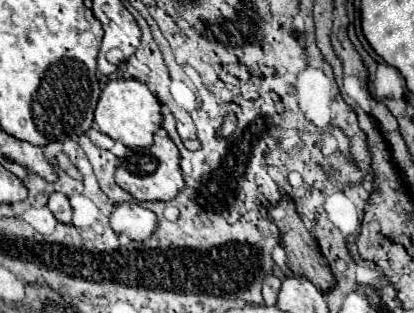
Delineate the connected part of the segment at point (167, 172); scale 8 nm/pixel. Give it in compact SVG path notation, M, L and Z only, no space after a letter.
M161 129L155 133L155 143L151 147L125 151L125 157L121 159L115 173L115 181L121 189L131 193L139 201L171 201L185 185L179 161L181 161L181 155L177 145L169 139L167 131Z

